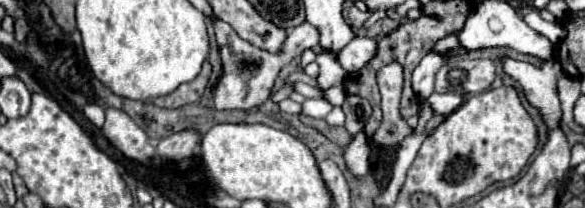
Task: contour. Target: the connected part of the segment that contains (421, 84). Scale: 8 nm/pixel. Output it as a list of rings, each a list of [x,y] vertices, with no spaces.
[[[430,52],[430,54],[424,56],[424,60],[420,60],[420,64],[416,66],[416,70],[412,73],[411,80],[412,89],[418,94],[418,98],[424,100],[424,98],[428,98],[434,92],[436,72],[446,62],[448,62],[448,56],[442,56],[438,52]]]

